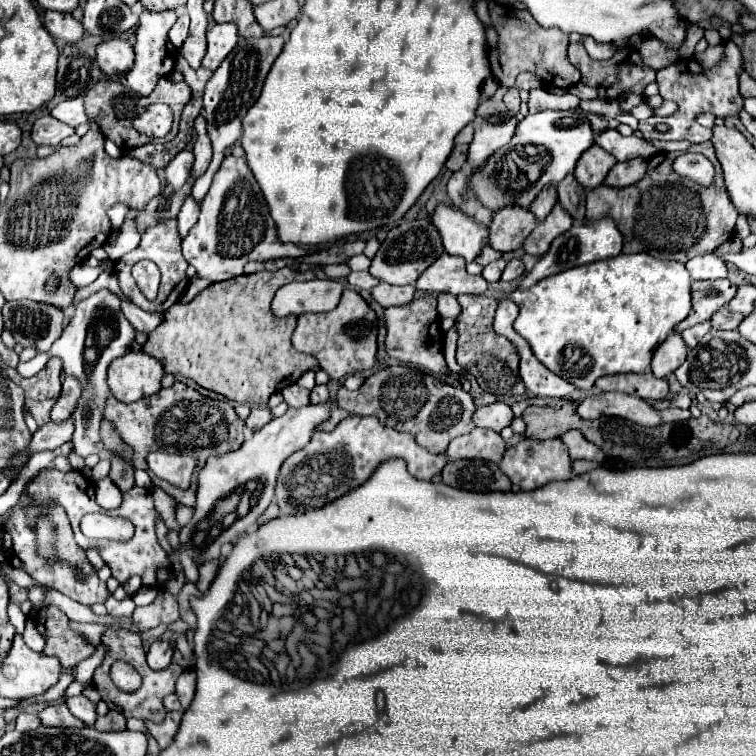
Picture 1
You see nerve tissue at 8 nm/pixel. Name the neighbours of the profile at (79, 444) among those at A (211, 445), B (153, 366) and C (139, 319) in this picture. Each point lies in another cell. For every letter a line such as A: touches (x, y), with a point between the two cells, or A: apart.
A: touches (105, 406)
B: touches (108, 368)
C: touches (125, 317)

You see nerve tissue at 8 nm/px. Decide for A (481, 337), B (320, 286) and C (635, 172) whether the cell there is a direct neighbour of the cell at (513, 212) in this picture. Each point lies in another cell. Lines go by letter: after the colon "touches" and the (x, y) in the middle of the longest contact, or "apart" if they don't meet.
A: apart
B: apart
C: apart

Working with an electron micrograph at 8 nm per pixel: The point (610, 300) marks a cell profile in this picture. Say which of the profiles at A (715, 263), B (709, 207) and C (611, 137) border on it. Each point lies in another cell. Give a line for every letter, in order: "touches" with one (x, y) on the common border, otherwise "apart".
A: touches (688, 272)
B: touches (654, 256)
C: apart

